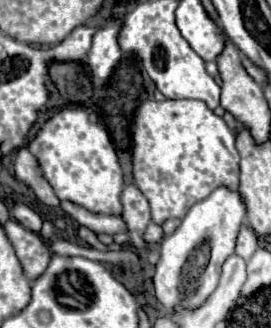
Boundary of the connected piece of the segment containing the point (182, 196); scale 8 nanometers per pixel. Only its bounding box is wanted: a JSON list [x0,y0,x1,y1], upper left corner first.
[133,101,239,225]

